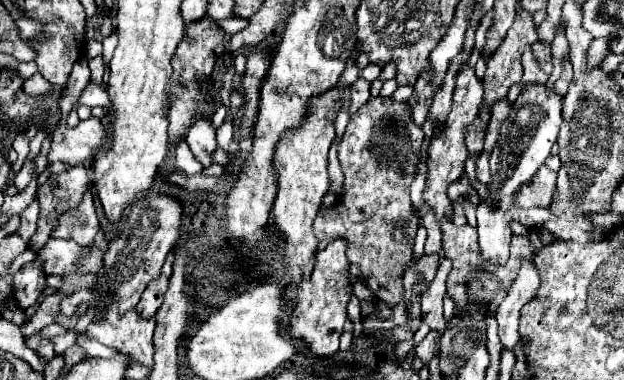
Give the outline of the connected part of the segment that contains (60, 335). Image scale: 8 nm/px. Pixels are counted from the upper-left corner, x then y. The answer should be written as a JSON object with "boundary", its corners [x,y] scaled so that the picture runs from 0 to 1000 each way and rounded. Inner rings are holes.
{"boundary":[[[85,850],[75,861],[71,861],[67,868],[72,868],[72,887],[75,889],[75,871],[83,876],[82,892],[87,897],[87,934],[101,932],[111,911],[120,905],[122,879],[117,871],[109,868],[101,858]]]}

